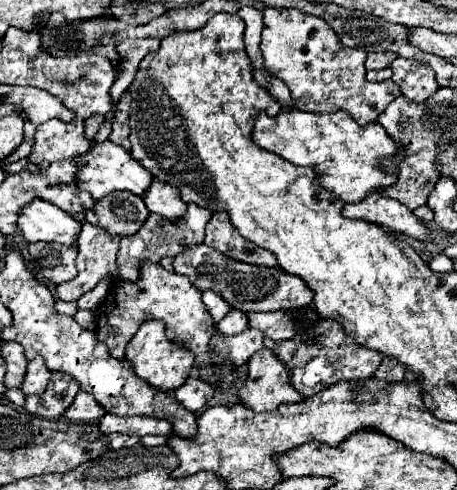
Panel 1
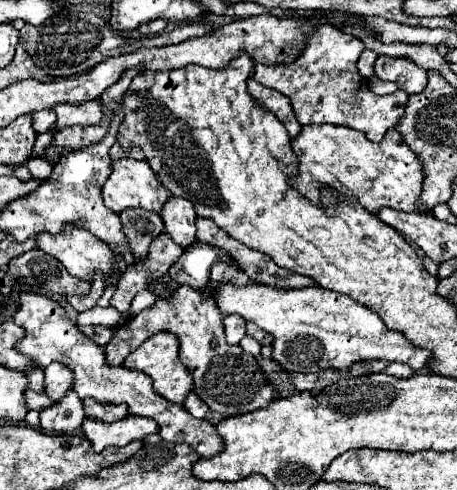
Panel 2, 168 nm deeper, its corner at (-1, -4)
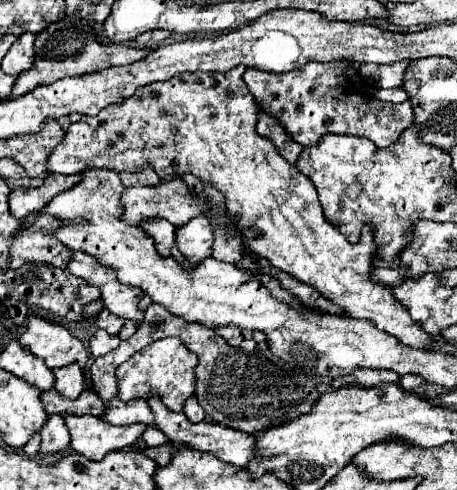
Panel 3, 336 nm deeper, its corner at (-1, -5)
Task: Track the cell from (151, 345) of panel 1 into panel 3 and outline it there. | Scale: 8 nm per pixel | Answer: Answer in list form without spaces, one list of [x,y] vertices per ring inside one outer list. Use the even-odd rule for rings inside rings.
[[[176,337],[158,339],[144,351],[138,351],[130,361],[122,363],[116,371],[116,383],[118,383],[118,397],[122,401],[130,399],[150,399],[160,397],[160,401],[170,411],[182,411],[184,401],[194,395],[196,389],[196,375],[194,367],[198,365],[198,359],[192,351],[182,347],[182,343]]]

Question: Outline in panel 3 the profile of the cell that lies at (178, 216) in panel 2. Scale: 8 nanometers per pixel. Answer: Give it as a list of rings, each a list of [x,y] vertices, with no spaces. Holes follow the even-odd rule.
[[[194,217],[190,223],[176,231],[176,247],[186,257],[186,261],[196,267],[202,259],[210,257],[214,243],[214,229],[206,217]]]

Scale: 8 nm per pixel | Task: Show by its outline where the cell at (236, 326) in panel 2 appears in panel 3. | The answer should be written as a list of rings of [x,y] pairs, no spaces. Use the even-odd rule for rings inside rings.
[[[220,327],[216,333],[218,333],[218,337],[226,339],[226,343],[230,343],[230,345],[240,345],[244,339],[238,327]]]

